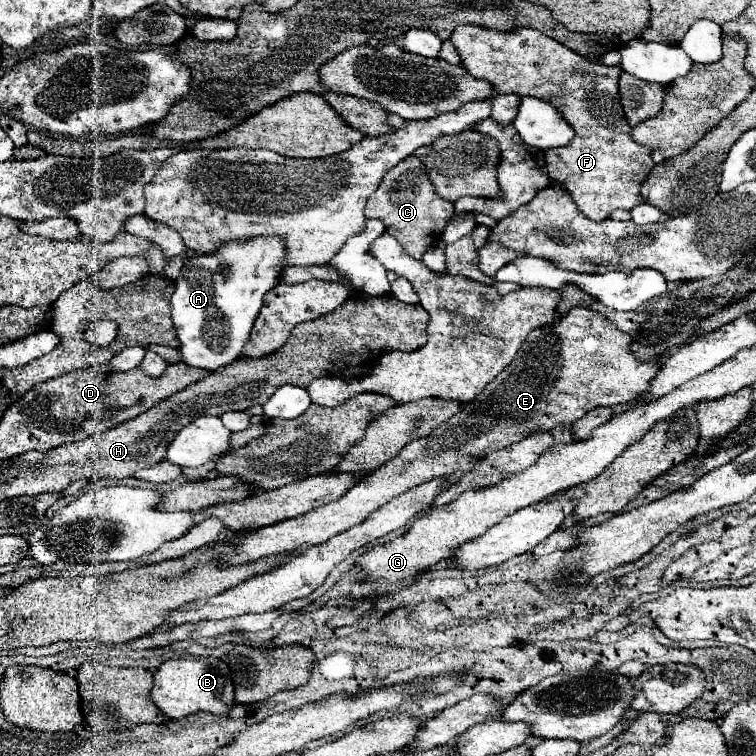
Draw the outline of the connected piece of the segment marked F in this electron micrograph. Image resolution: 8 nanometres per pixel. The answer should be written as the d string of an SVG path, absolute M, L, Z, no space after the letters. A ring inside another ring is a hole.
M459 26L451 42L465 70L475 78L491 82L497 94L549 98L573 126L573 140L559 150L545 150L545 162L549 176L569 190L585 216L605 220L617 208L631 210L645 202L639 188L655 164L647 146L631 138L631 126L619 102L621 66L591 62L531 28L497 32L479 26Z

